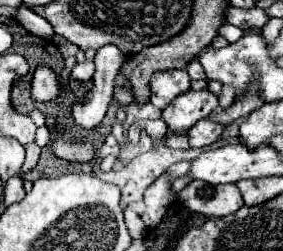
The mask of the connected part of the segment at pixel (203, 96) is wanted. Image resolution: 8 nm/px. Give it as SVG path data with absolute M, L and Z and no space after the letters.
M187 90L163 110L163 120L173 132L187 132L195 122L207 118L217 106L219 102L213 92Z

